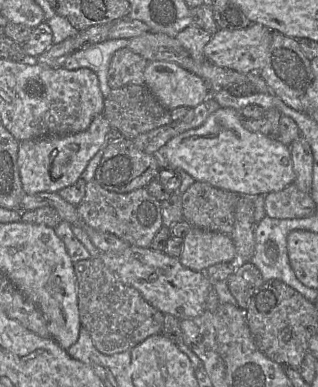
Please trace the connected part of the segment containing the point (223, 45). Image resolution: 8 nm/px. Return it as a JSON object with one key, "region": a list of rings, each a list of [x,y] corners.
{"region":[[[251,24],[239,30],[219,29],[204,47],[210,63],[239,73],[259,72],[265,64],[272,30]]]}

